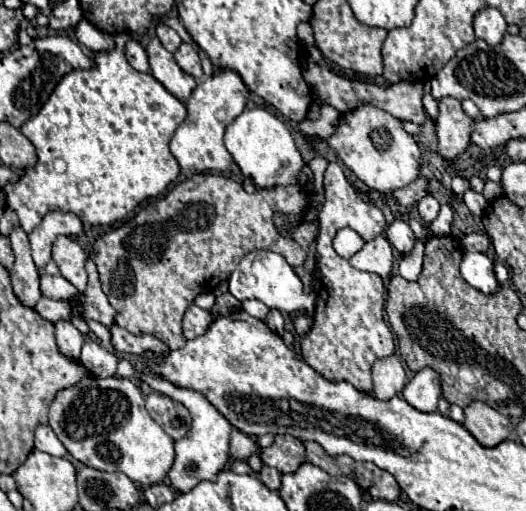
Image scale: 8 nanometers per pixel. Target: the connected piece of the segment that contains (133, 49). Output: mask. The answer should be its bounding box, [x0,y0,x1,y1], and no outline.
[124,40,148,72]

